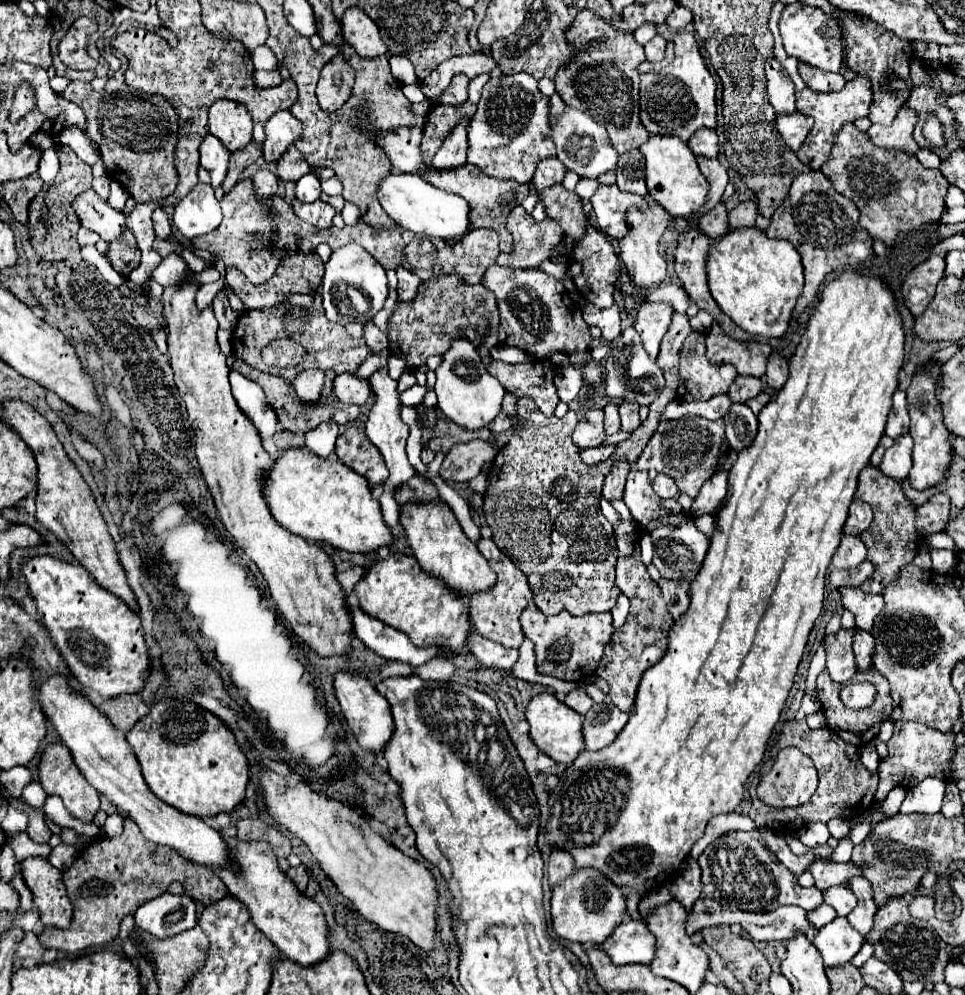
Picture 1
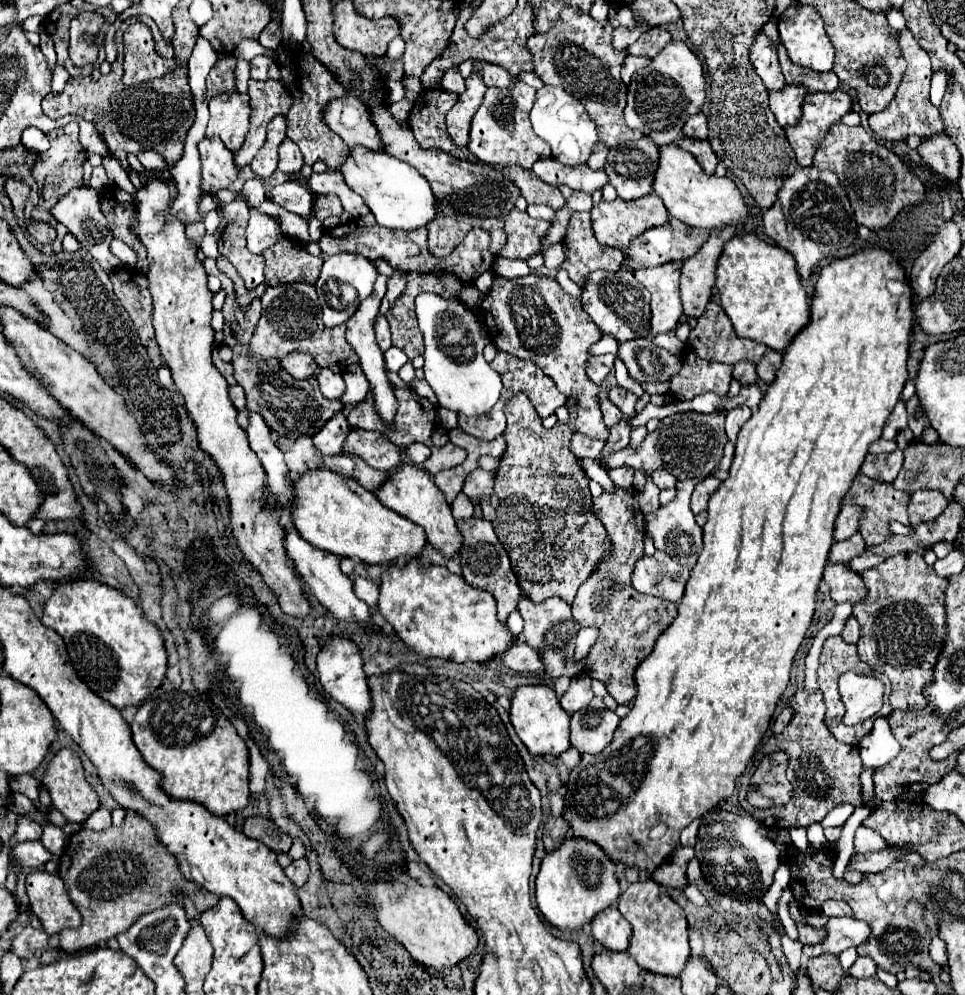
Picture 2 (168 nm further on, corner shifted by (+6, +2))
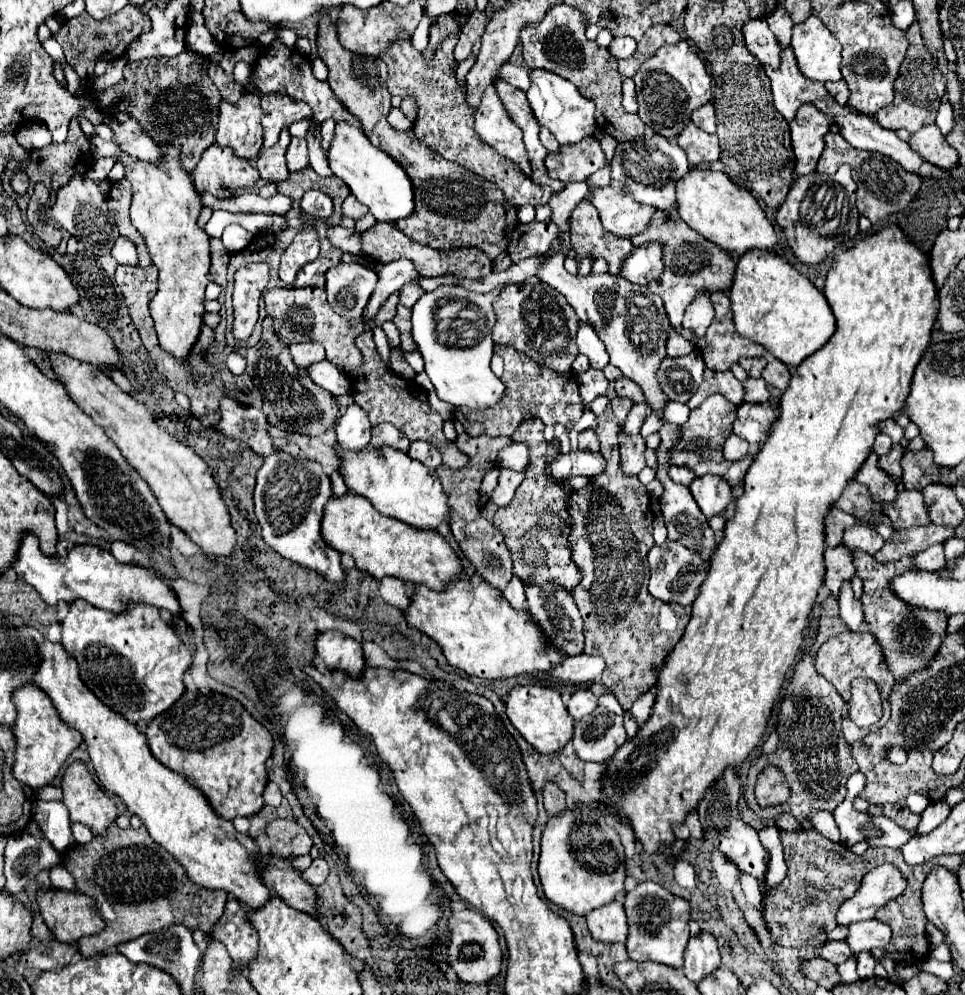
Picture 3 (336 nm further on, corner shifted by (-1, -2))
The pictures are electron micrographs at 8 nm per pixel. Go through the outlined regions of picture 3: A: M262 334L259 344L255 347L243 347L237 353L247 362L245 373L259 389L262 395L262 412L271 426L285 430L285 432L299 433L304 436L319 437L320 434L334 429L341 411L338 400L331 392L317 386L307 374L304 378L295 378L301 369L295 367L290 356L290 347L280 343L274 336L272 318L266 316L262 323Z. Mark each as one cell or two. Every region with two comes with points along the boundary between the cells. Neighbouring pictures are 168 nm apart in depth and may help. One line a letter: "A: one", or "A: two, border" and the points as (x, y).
A: one

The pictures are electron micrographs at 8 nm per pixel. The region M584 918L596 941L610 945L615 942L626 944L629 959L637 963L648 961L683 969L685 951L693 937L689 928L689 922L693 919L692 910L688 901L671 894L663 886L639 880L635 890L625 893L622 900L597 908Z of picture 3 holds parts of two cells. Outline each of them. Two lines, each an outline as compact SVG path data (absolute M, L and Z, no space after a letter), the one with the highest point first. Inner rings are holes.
M639 880L635 890L625 893L622 900L629 924L626 943L629 959L637 963L648 961L683 969L685 951L693 937L689 928L693 919L690 903L653 881L642 880Z
M619 899L589 912L584 917L589 932L600 943L627 943L629 924L623 900Z

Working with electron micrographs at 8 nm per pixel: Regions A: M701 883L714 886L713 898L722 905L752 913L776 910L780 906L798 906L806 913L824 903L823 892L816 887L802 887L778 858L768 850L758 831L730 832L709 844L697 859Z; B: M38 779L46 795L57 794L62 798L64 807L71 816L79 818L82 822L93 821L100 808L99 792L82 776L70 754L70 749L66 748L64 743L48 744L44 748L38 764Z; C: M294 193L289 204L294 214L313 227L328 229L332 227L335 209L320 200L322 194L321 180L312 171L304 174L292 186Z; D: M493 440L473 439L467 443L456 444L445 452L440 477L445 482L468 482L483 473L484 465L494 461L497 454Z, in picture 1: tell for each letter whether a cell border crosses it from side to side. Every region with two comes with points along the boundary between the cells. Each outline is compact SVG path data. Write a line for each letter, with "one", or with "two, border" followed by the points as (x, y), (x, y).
A: one
B: one
C: two, border (293, 196), (304, 202), (318, 200)
D: one

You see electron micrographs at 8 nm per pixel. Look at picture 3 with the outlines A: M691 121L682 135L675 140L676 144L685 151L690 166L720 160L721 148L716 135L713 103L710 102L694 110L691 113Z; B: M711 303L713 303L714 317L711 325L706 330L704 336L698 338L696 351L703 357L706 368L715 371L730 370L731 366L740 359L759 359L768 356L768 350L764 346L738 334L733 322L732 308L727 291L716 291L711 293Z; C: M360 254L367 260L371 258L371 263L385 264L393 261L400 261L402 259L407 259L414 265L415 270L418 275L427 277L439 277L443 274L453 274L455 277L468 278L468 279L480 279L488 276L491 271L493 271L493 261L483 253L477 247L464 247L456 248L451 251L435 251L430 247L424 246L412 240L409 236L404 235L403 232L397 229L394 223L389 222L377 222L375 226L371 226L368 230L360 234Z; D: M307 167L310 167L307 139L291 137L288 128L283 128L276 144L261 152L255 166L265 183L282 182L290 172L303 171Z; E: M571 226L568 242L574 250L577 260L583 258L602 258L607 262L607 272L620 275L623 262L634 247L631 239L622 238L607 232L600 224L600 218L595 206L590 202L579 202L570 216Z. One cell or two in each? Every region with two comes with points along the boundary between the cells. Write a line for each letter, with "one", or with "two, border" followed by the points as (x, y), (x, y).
A: two, border (692, 123), (707, 133), (715, 135)
B: one
C: one
D: two, border (292, 137), (285, 150), (285, 165), (290, 171)
E: one

